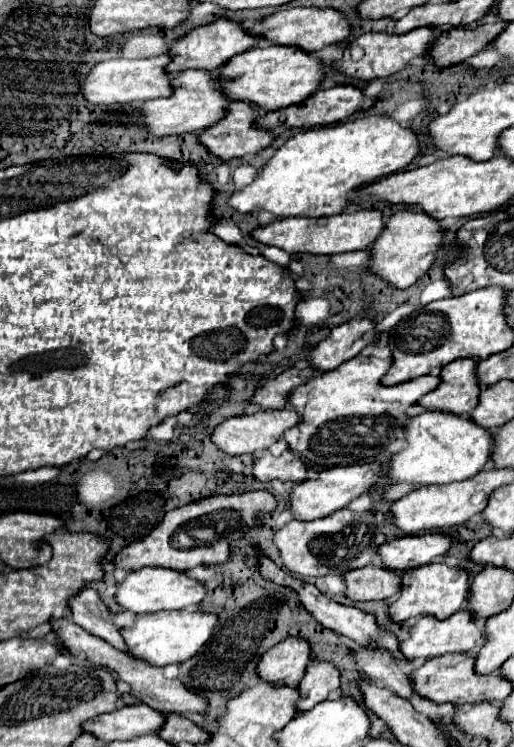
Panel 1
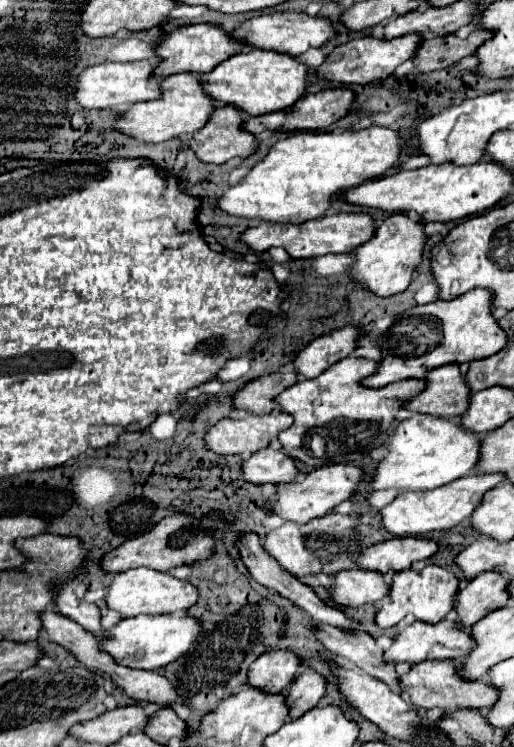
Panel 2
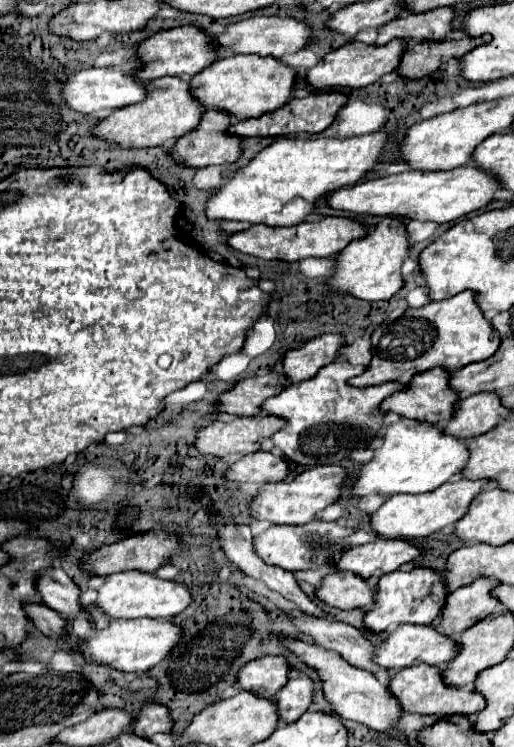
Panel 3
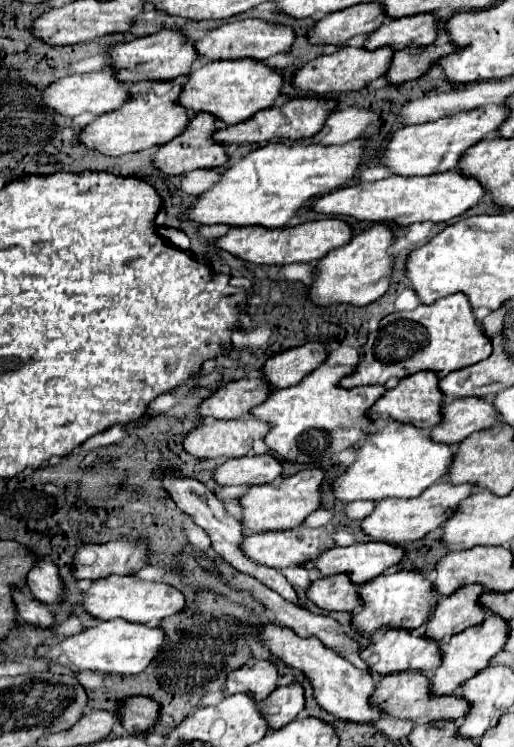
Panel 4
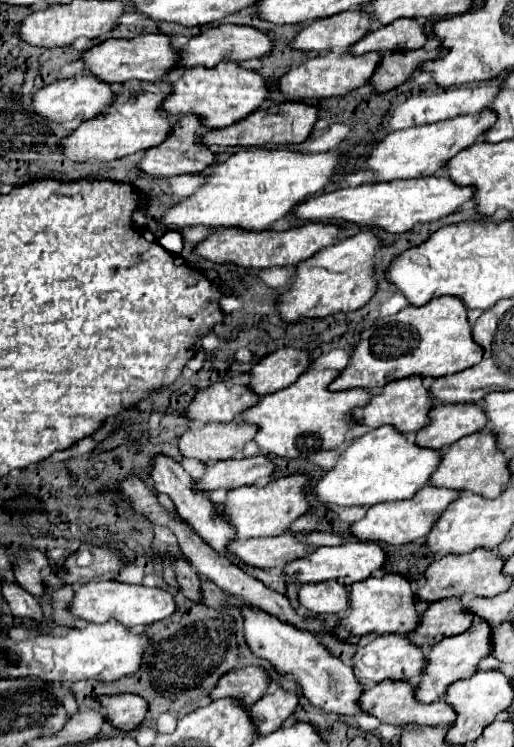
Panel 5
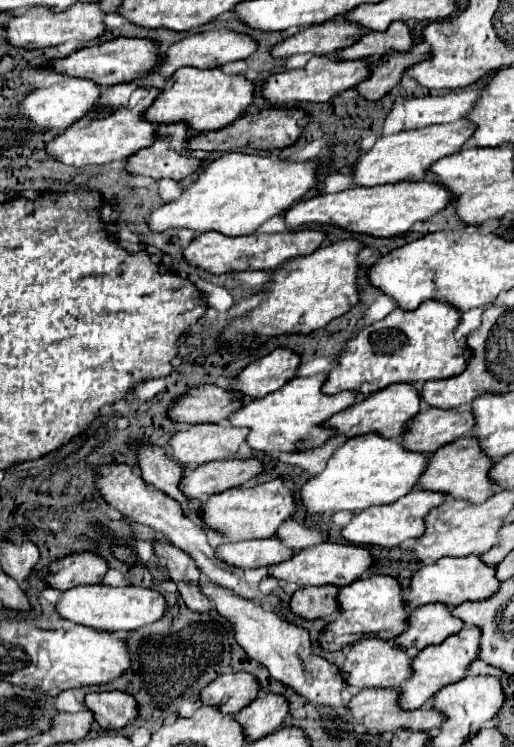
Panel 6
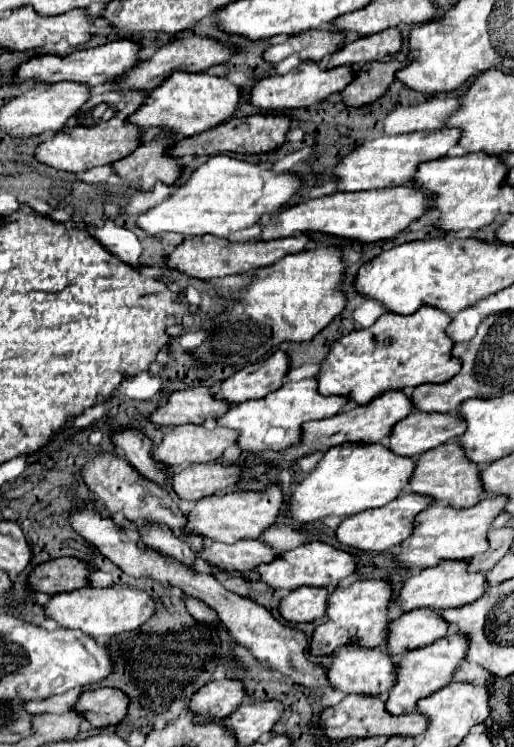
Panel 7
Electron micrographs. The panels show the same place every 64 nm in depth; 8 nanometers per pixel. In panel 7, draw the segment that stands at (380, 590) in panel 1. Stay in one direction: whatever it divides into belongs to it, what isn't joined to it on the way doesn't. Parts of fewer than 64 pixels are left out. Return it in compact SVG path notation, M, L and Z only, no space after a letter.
M296 588L280 602L280 612L290 622L316 622L326 616L330 592L326 588Z

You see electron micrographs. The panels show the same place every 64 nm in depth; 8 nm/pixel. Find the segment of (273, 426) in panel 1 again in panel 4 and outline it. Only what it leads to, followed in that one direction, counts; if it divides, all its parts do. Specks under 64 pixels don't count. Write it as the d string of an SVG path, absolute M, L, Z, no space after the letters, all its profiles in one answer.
M212 420L192 430L184 448L196 458L240 458L252 450L252 442L268 434L262 420Z

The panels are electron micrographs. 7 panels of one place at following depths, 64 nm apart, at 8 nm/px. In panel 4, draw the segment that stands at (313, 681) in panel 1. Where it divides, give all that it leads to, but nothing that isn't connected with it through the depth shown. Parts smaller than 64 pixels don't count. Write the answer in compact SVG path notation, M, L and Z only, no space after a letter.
M290 682L290 686L276 688L262 704L262 714L266 716L270 728L282 728L290 724L304 710L304 688L300 682Z

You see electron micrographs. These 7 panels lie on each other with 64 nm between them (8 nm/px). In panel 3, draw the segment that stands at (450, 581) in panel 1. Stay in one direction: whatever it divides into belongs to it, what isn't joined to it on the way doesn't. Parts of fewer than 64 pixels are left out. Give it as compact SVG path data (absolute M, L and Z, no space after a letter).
M414 568L410 572L396 570L392 574L384 574L376 586L376 604L366 612L364 624L372 632L384 632L390 626L398 624L432 624L444 610L448 598L446 580L440 572L430 568Z

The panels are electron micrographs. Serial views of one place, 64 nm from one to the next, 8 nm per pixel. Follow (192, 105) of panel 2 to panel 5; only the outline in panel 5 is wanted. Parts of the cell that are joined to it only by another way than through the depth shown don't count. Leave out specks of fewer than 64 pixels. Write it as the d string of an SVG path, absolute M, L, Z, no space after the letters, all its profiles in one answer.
M130 80L122 84L114 104L108 110L104 110L92 120L86 120L84 124L80 124L80 128L76 128L70 136L62 140L64 154L74 162L86 162L92 158L110 162L160 144L160 140L168 136L168 128L176 124L176 120L162 110L162 104L170 92L170 82L160 82L154 86L154 82Z

